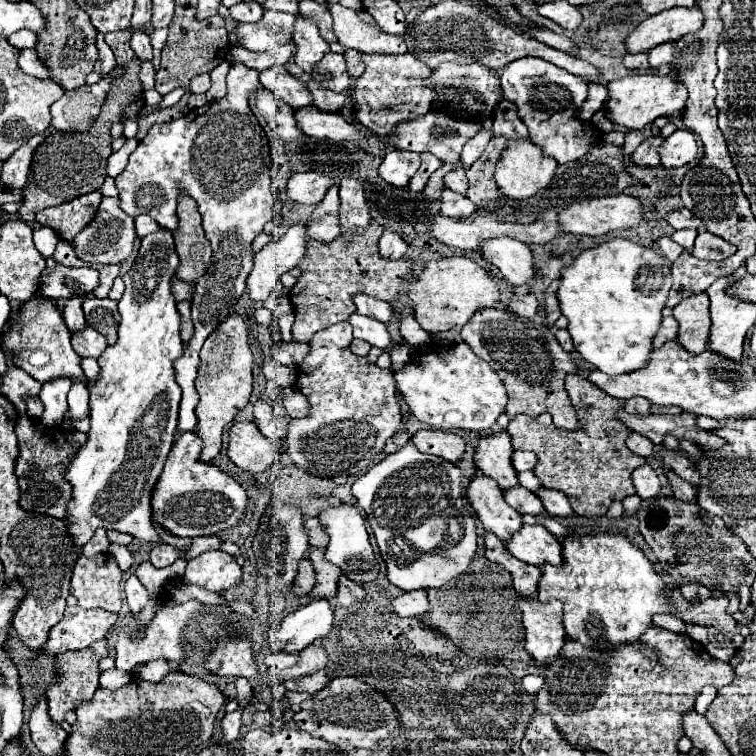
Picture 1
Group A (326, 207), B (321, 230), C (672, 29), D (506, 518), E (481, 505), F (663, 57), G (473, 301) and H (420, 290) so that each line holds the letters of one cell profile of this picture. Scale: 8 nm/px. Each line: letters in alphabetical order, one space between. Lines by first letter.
A B
C
D E
F
G H

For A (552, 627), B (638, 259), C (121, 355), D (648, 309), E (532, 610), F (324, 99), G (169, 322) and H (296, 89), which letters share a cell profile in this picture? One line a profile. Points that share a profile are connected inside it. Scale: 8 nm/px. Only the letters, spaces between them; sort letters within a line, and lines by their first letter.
A E
B D
C G
F
H

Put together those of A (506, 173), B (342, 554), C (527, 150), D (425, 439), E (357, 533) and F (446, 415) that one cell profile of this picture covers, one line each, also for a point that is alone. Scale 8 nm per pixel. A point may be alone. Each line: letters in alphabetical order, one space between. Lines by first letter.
A C
B E
D
F

